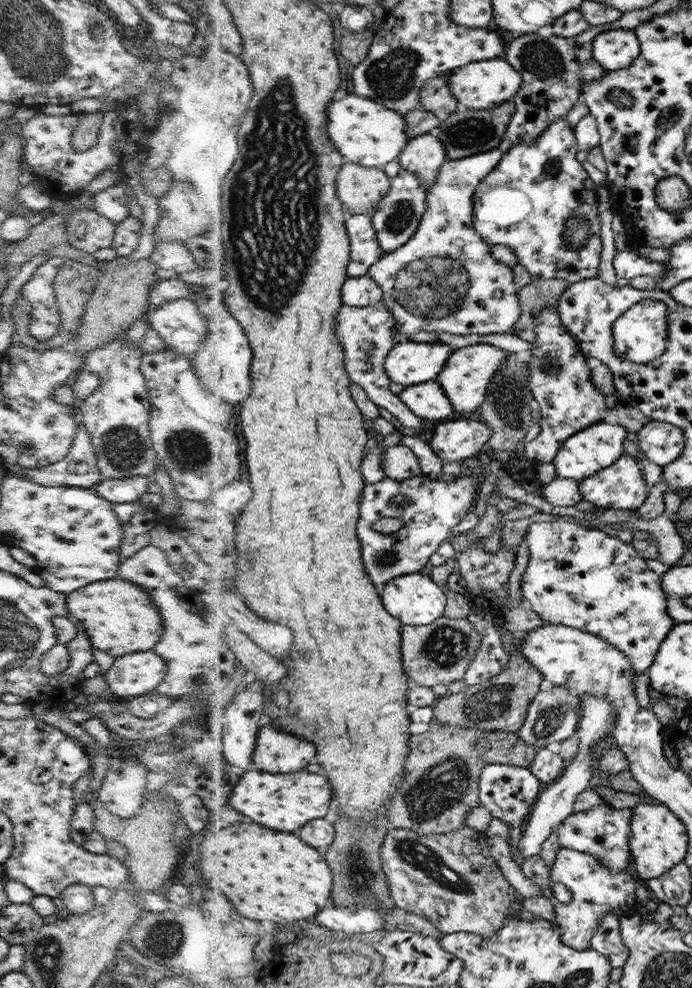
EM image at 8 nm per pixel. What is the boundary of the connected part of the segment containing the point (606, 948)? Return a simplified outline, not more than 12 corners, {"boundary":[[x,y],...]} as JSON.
{"boundary":[[605,914],[591,948],[622,968],[629,950],[621,941],[620,921]]}

